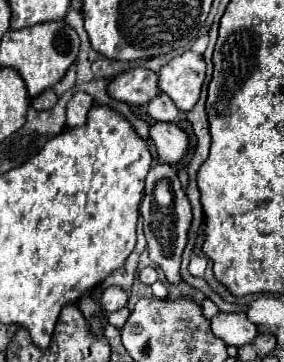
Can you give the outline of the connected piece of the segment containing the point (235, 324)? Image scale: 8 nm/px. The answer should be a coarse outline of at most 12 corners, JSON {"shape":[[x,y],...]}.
{"shape":[[217,314],[211,330],[225,344],[243,346],[257,326],[243,314]]}

